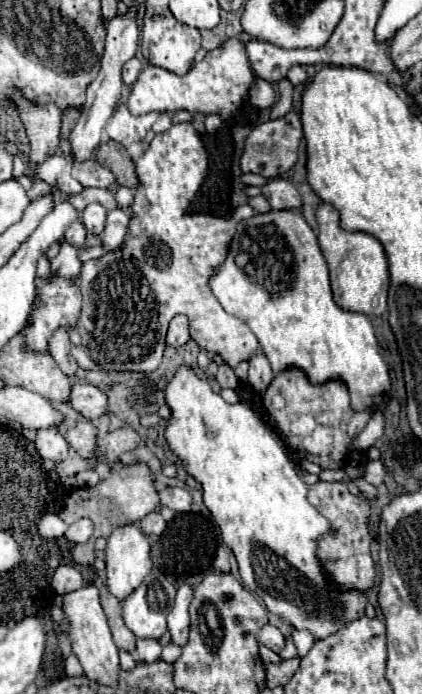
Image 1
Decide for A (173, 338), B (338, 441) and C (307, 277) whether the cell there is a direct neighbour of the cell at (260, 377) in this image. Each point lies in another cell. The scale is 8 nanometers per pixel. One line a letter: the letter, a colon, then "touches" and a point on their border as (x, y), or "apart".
A: apart
B: touches (268, 385)
C: touches (269, 363)

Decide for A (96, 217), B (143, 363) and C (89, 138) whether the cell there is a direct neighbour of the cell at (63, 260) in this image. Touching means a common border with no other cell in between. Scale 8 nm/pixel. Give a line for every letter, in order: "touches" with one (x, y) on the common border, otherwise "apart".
A: apart
B: touches (80, 270)
C: apart

